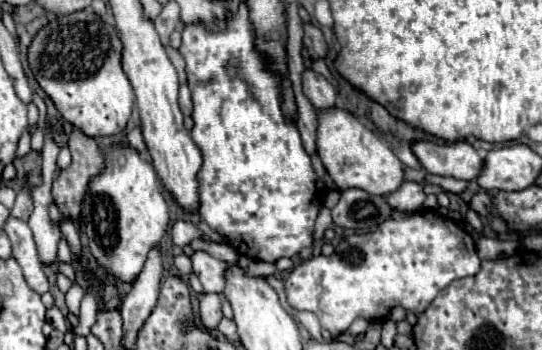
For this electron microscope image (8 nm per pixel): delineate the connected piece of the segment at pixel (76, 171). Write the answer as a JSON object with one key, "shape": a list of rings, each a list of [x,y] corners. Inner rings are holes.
{"shape":[[[77,128],[69,134],[67,146],[69,146],[69,150],[71,150],[73,160],[71,160],[71,166],[65,168],[65,170],[61,170],[61,174],[53,180],[53,200],[55,200],[57,208],[59,208],[59,212],[61,212],[65,218],[69,218],[69,220],[75,224],[75,228],[79,230],[81,204],[83,204],[87,186],[89,186],[91,178],[95,178],[95,176],[99,176],[99,174],[103,172],[103,168],[105,168],[105,154],[103,154],[103,150],[99,148],[99,144],[97,144],[95,138],[85,136],[85,134],[83,134],[81,130],[77,130]]]}

